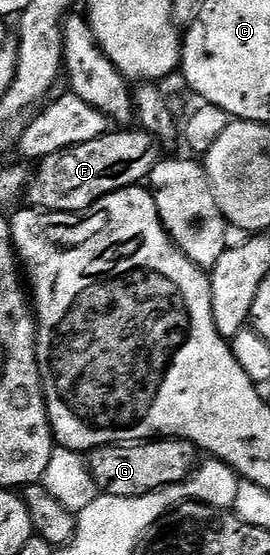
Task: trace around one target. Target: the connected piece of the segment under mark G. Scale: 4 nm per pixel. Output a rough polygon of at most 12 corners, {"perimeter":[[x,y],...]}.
{"perimeter":[[187,439],[109,443],[89,452],[99,492],[140,497],[199,466]]}

